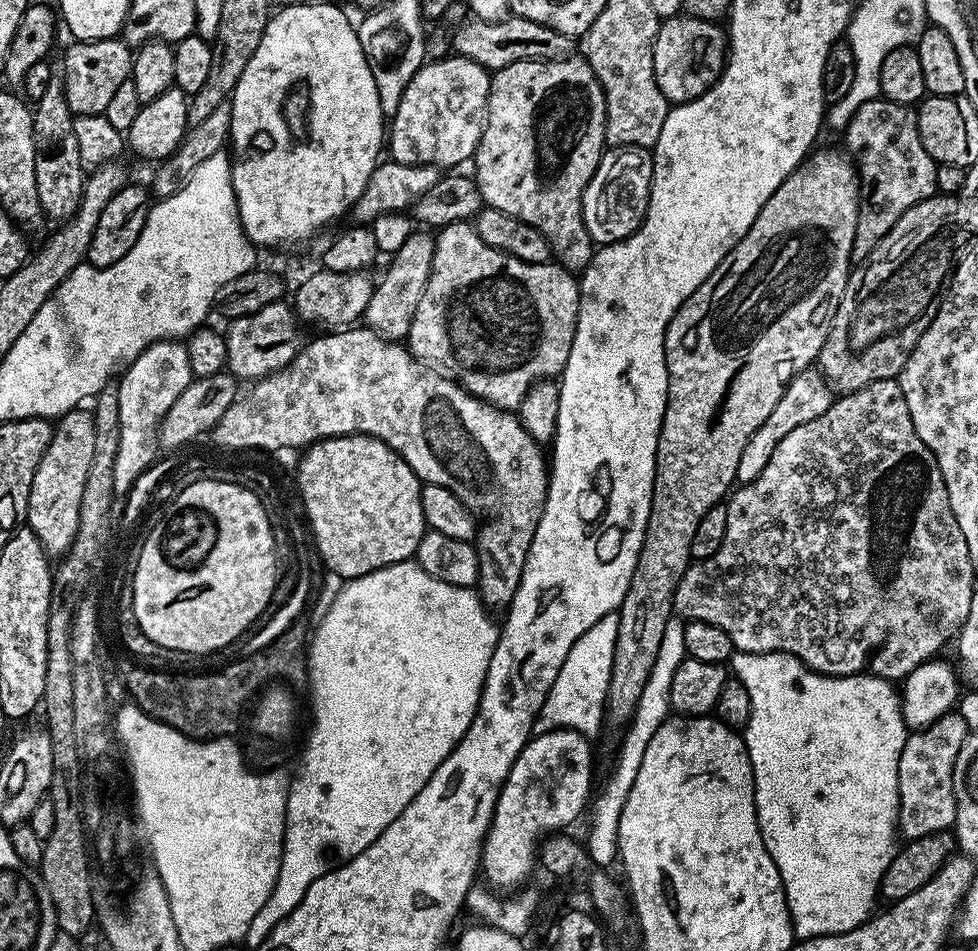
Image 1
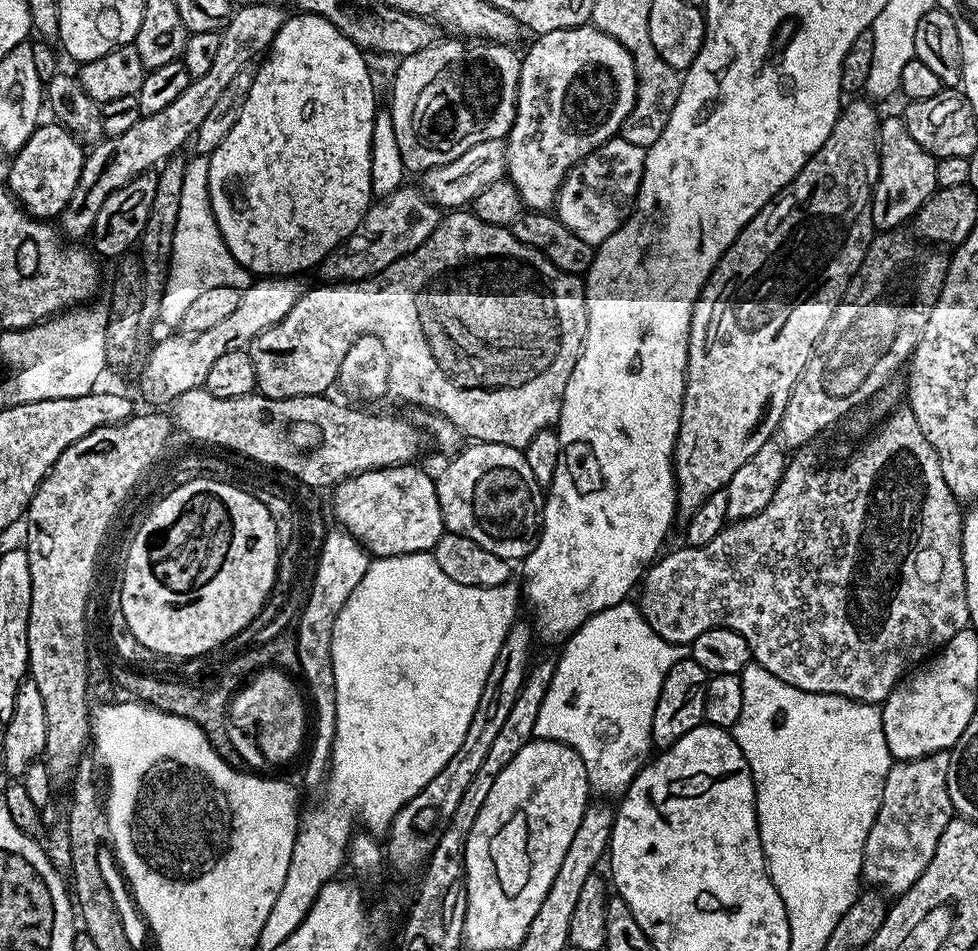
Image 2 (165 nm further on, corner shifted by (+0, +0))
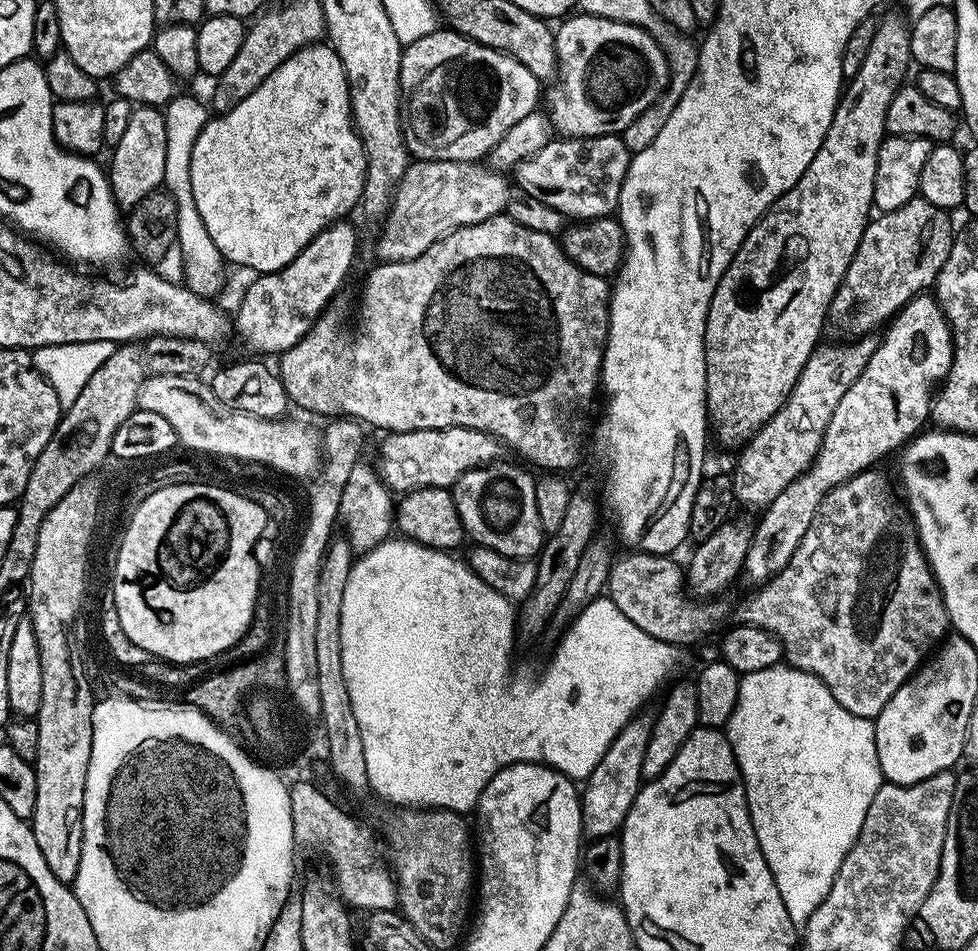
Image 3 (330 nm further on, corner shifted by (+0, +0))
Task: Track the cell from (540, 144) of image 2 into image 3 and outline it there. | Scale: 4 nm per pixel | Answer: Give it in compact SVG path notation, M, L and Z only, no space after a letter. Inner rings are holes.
M587 14L569 15L561 24L564 25L555 29L556 57L560 63L558 79L549 87L553 88L546 92L546 115L553 129L564 138L624 133L626 126L630 126L630 122L634 122L646 106L663 94L669 74L666 54L662 54L658 42L654 42L646 30L633 24Z

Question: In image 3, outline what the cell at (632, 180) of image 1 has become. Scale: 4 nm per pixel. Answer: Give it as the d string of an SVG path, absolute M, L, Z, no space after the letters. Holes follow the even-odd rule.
M619 135L553 138L514 169L515 187L580 222L612 216L619 209L630 153Z

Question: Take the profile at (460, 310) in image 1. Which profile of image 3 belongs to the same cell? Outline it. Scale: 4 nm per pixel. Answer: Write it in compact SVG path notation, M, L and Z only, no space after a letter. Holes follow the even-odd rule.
M507 214L492 216L489 220L465 228L455 228L453 232L434 242L430 250L418 254L418 258L402 262L380 262L377 265L365 278L364 289L360 292L360 329L353 340L344 340L344 316L336 306L329 306L312 323L312 329L299 342L290 346L290 350L279 353L278 375L289 401L295 407L297 404L308 412L317 412L320 416L328 416L327 418L347 414L365 425L373 424L376 428L385 428L383 431L388 434L431 428L473 428L495 436L497 441L505 445L508 443L521 456L521 461L529 460L524 462L533 469L544 468L540 470L548 474L564 474L567 473L567 468L574 467L584 448L584 431L587 428L589 431L590 428L588 411L592 408L592 399L598 396L600 370L604 363L603 347L608 341L609 281L570 262L570 258L566 258L566 254L560 249L557 237L530 230L511 220Z

